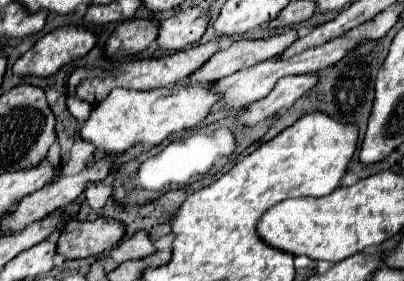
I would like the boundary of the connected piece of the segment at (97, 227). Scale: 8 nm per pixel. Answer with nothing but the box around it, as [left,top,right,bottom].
[58,218,124,260]

